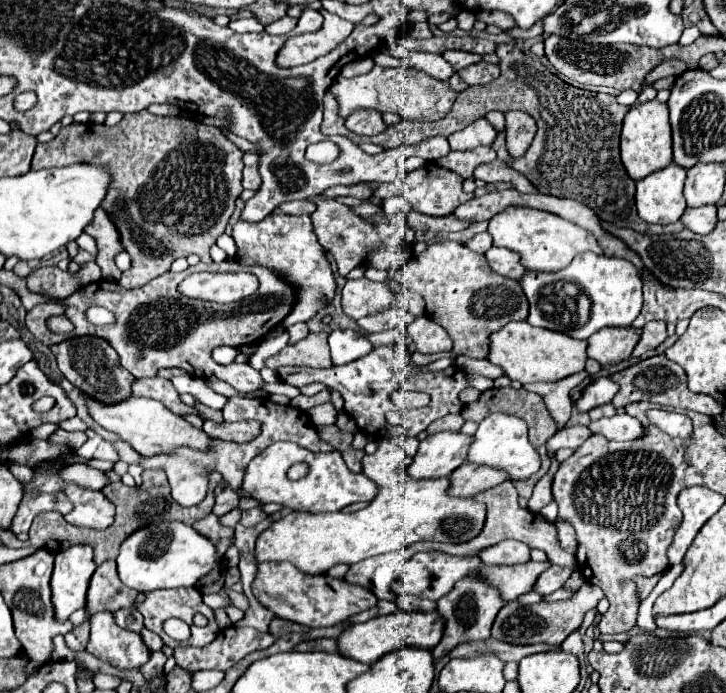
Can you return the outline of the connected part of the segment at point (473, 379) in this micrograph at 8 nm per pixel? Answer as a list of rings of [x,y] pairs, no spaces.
[[[468,373],[468,378],[470,378],[470,386],[476,388],[481,393],[494,387],[494,382],[490,378]]]

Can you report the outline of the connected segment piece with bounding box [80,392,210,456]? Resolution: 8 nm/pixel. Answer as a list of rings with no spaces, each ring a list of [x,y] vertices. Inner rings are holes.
[[[80,392],[80,396],[86,400],[88,414],[94,418],[94,422],[98,422],[104,430],[118,434],[124,442],[128,442],[142,456],[154,456],[160,452],[170,452],[178,446],[192,446],[192,448],[204,450],[210,444],[210,438],[206,436],[204,430],[190,426],[182,416],[166,410],[166,406],[162,406],[162,402],[158,402],[158,400],[130,396],[130,398],[116,402],[116,404],[104,404],[104,402],[98,402],[96,398],[92,398],[84,392]]]

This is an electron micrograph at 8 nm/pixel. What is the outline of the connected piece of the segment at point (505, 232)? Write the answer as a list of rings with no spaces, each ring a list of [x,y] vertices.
[[[510,206],[510,208],[498,212],[494,218],[490,218],[488,232],[494,238],[494,246],[506,246],[508,250],[518,252],[520,264],[530,272],[564,270],[568,266],[568,262],[580,252],[602,254],[602,248],[598,246],[596,238],[588,230],[584,230],[556,214],[540,212],[540,210],[526,208],[526,206]]]

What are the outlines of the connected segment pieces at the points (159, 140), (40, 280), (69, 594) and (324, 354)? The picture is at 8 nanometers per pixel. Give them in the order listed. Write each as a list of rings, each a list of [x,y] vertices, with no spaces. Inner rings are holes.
[[[142,110],[142,112],[136,112],[136,114],[124,114],[124,118],[112,126],[112,128],[106,128],[102,124],[94,124],[94,122],[88,122],[88,124],[70,124],[66,128],[60,130],[60,134],[48,142],[48,144],[38,144],[36,146],[36,152],[34,152],[34,158],[32,158],[32,170],[42,170],[42,168],[50,168],[50,166],[70,166],[70,164],[96,164],[96,166],[102,166],[110,172],[112,180],[110,180],[110,188],[106,192],[106,198],[102,200],[102,208],[106,210],[106,214],[110,216],[110,220],[114,222],[118,234],[120,234],[120,242],[122,242],[122,248],[130,254],[132,258],[132,266],[130,270],[126,270],[120,278],[120,284],[124,288],[138,288],[138,286],[144,286],[146,282],[150,282],[152,278],[158,278],[162,276],[164,272],[170,270],[170,264],[178,258],[178,256],[188,256],[188,254],[198,254],[202,258],[204,264],[212,264],[212,258],[210,258],[210,246],[216,242],[216,238],[224,232],[226,224],[228,224],[228,216],[232,216],[234,212],[234,202],[236,198],[240,196],[240,192],[244,190],[242,184],[240,184],[240,176],[242,176],[242,152],[230,142],[226,140],[220,130],[216,126],[208,126],[208,124],[202,124],[198,120],[190,120],[190,118],[180,118],[180,116],[154,116],[150,114],[148,110]]]
[[[86,262],[80,266],[76,274],[68,270],[60,270],[58,266],[42,266],[28,274],[28,288],[36,294],[50,296],[50,298],[66,298],[88,286],[90,282],[100,280],[100,268],[96,262]]]
[[[78,544],[56,554],[50,586],[58,622],[66,622],[74,610],[86,606],[86,592],[94,570],[90,546]]]
[[[316,332],[308,334],[294,346],[286,346],[282,352],[266,360],[266,366],[276,370],[278,366],[310,366],[310,368],[330,368],[330,348],[328,334]]]

